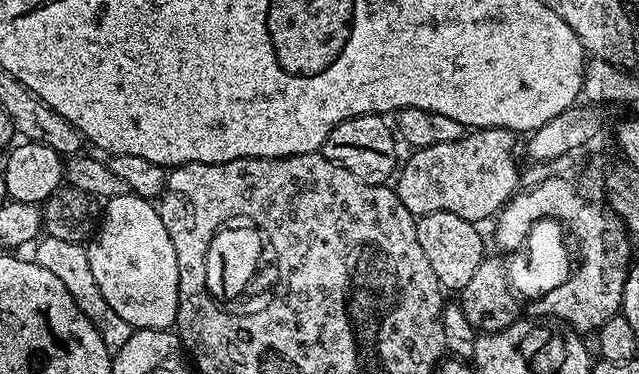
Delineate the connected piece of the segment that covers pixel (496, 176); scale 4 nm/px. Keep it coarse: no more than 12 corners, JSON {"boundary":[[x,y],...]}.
{"boundary":[[508,129],[414,149],[396,175],[416,217],[493,220],[520,187]]}

